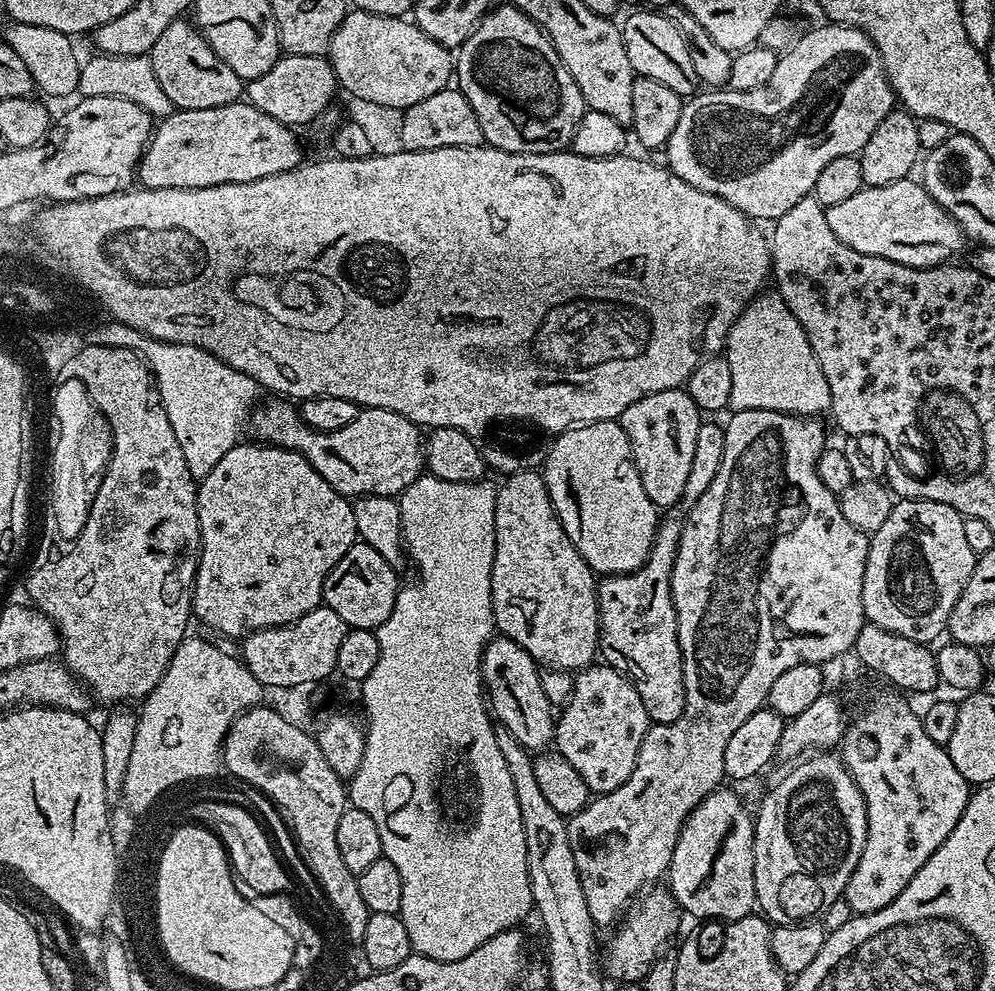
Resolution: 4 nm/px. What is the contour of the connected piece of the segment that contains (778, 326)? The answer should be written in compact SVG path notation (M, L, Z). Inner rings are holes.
M765 290L750 301L732 324L728 332L726 359L730 366L730 374L734 381L734 390L730 390L728 408L732 412L742 410L774 410L789 412L791 416L820 418L831 409L830 386L826 386L826 374L818 366L814 358L814 350L810 350L810 342L794 314L786 306L786 302L775 290Z

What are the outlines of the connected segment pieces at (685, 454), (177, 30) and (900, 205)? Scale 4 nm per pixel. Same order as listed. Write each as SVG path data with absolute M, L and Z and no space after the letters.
M683 387L658 390L658 394L646 394L638 398L638 402L630 402L630 406L622 410L618 423L622 430L626 430L626 438L630 438L634 466L638 470L638 478L642 478L642 487L646 489L646 494L650 494L650 502L654 502L660 510L672 508L676 503L679 505L684 499L686 478L690 478L690 466L694 462L698 430L702 423L702 413L694 398L690 398Z
M181 18L175 20L166 30L162 30L162 38L154 42L150 57L154 74L162 90L166 92L176 110L206 110L214 106L235 104L242 96L242 81L218 54L206 42L195 23Z
M919 179L890 182L886 186L865 186L858 194L826 210L830 230L858 254L870 254L911 268L939 268L949 263L966 245L966 237L956 219L934 198Z

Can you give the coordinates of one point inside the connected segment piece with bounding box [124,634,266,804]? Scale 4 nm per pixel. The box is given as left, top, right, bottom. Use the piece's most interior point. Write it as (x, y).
(182, 723)

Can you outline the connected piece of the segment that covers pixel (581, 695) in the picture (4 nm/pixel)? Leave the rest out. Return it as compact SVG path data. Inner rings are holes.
M603 662L579 669L575 673L573 696L568 705L559 709L555 717L556 735L554 737L555 751L560 752L578 774L582 774L582 782L586 782L589 793L603 794L618 790L622 782L630 778L636 765L638 750L642 746L642 738L648 733L650 721L646 714L646 706L642 706L642 698L631 680L619 672L617 668Z

